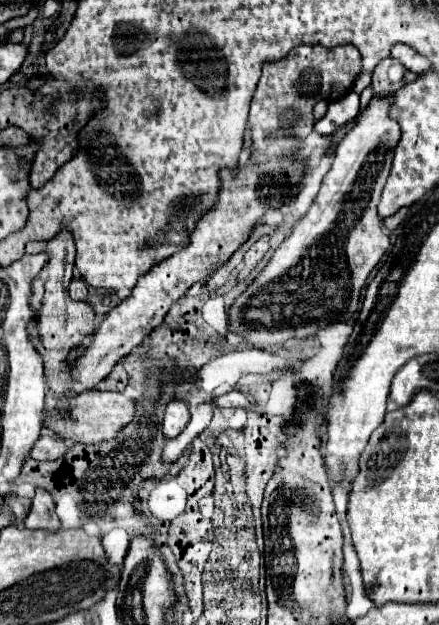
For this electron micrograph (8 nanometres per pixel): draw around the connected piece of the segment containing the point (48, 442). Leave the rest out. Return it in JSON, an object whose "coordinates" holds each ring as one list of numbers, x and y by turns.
{"coordinates":[[43,435,35,441,35,445,29,451,29,457,35,461,49,461,49,459,57,459,67,451,67,441,55,437,55,435]]}

